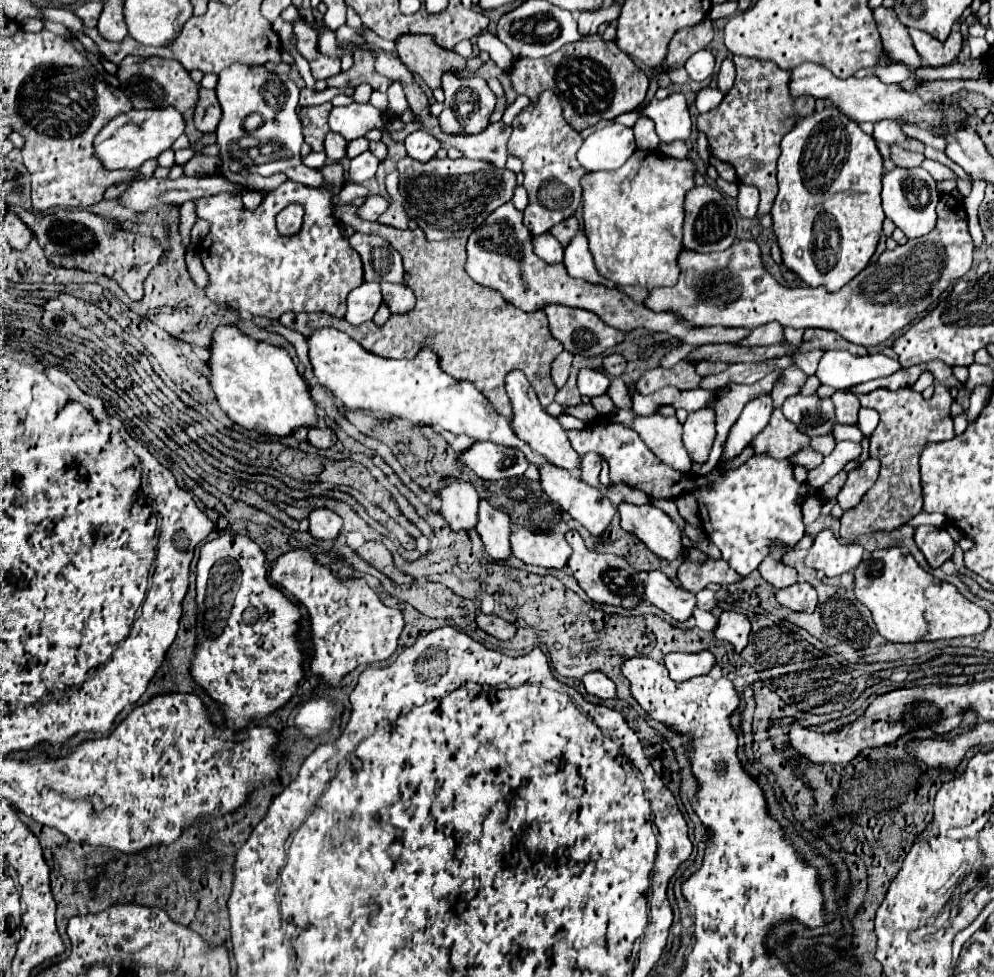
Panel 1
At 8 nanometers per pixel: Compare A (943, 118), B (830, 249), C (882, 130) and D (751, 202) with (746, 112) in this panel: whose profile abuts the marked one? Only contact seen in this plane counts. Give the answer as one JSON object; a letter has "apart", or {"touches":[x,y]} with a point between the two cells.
{"A":{"touches":[797,95]},"B":{"touches":[779,155]},"C":"apart","D":{"touches":[758,193]}}

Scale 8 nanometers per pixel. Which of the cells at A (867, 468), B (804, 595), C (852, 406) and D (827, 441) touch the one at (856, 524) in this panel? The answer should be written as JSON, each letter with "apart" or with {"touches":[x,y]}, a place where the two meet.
{"A":{"touches":[872,484]},"B":"apart","C":{"touches":[858,400]},"D":"apart"}

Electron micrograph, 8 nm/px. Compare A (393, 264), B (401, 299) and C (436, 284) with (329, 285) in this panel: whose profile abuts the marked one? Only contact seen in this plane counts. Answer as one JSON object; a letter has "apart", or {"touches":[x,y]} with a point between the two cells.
{"A":{"touches":[358,255]},"B":"apart","C":{"touches":[337,217]}}

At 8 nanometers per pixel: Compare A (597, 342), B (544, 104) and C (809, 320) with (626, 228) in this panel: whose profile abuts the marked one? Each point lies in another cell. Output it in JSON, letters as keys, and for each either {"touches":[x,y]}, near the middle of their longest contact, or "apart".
{"A":"apart","B":{"touches":[582,187]},"C":{"touches":[678,274]}}

